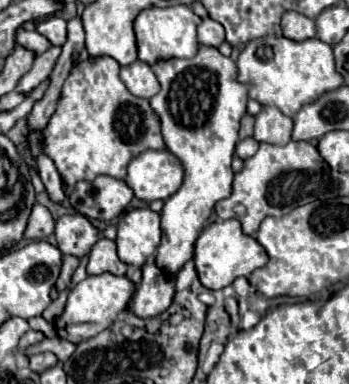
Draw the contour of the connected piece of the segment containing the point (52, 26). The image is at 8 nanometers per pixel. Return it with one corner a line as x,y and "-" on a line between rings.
51,16
47,20
37,22
35,30
43,34
53,46
63,46
67,42
67,22
59,16

